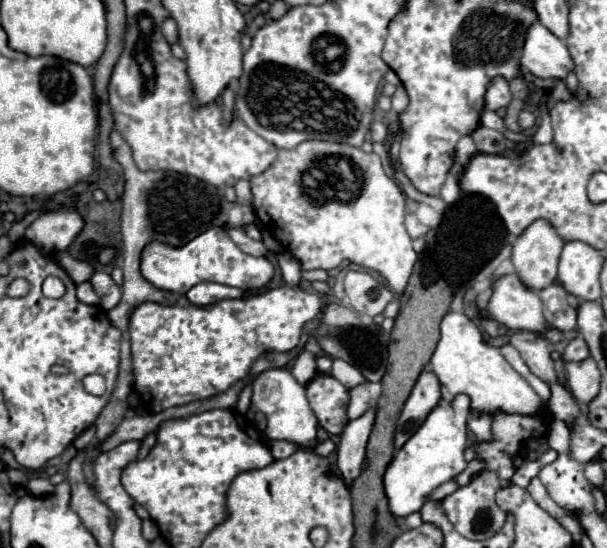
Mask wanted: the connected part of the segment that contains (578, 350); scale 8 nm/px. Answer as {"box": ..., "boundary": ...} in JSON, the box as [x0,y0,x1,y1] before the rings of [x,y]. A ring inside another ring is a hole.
{"box":[562,336,590,362],"boundary":[[[576,336],[574,340],[570,340],[570,344],[566,346],[566,350],[562,354],[562,358],[566,362],[570,362],[570,360],[586,360],[588,356],[590,356],[590,352],[588,352],[588,346],[586,346],[582,336]]]}

